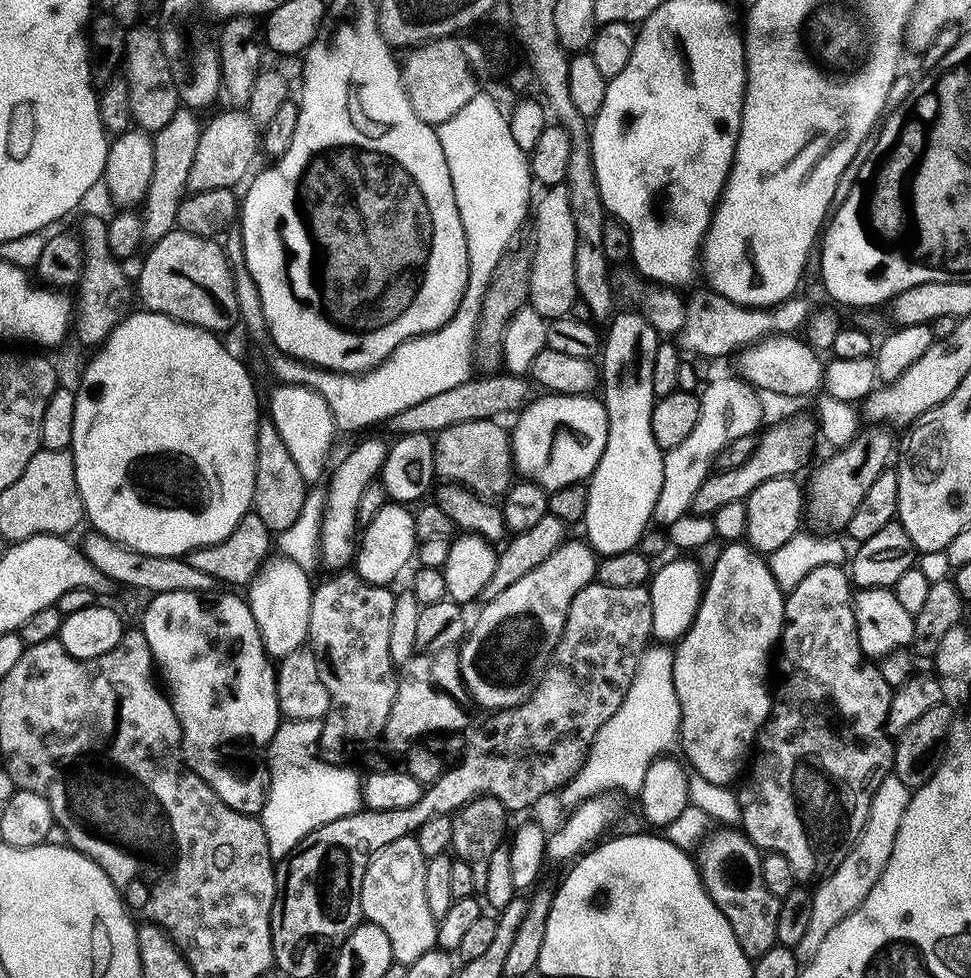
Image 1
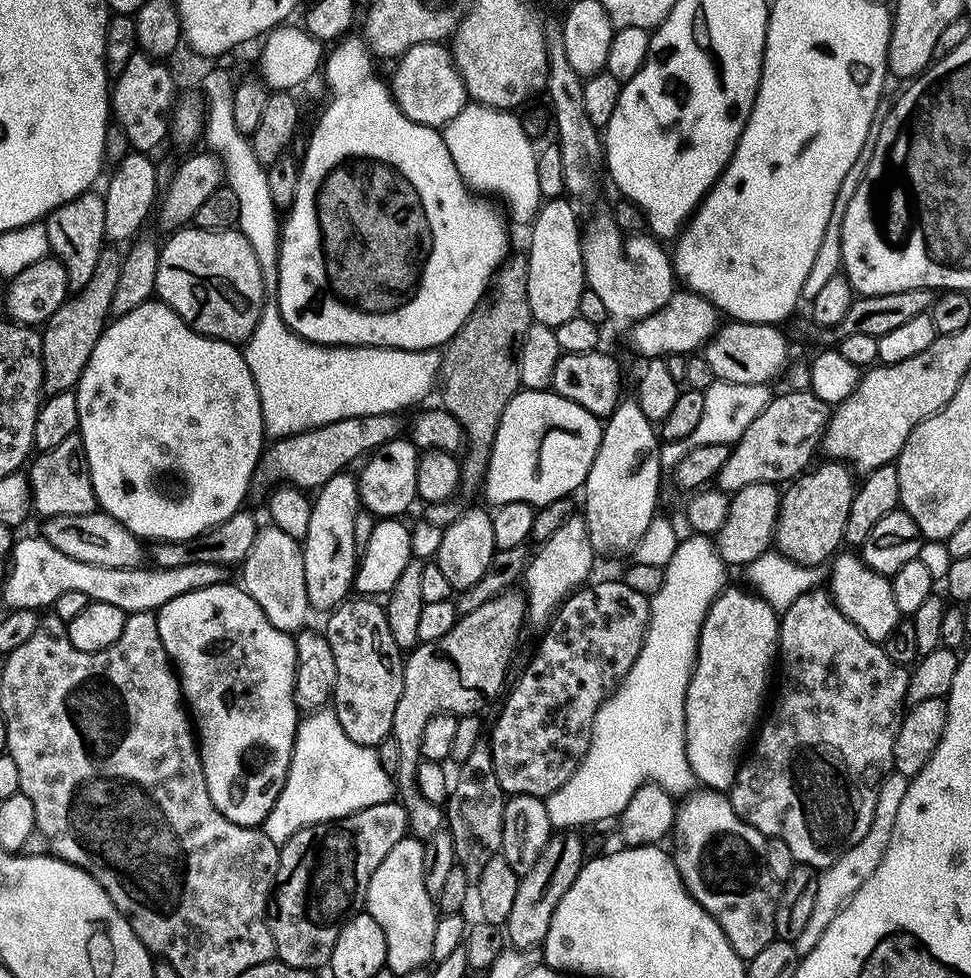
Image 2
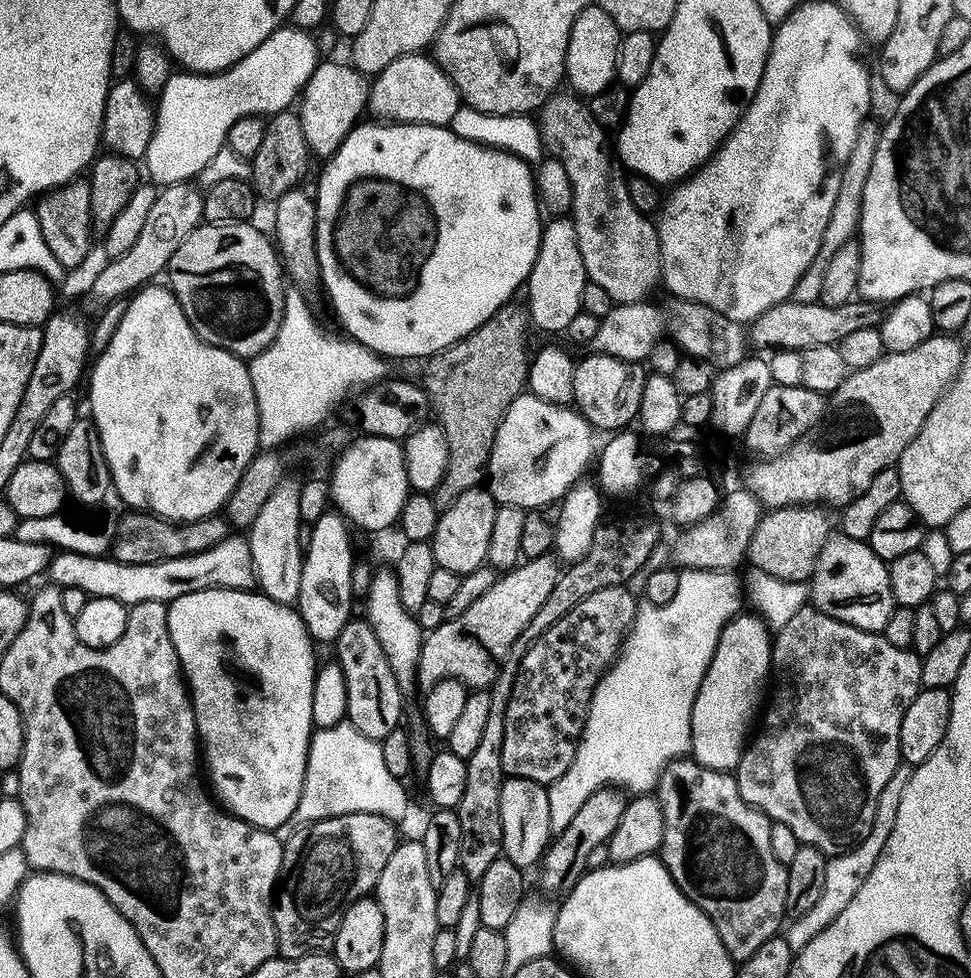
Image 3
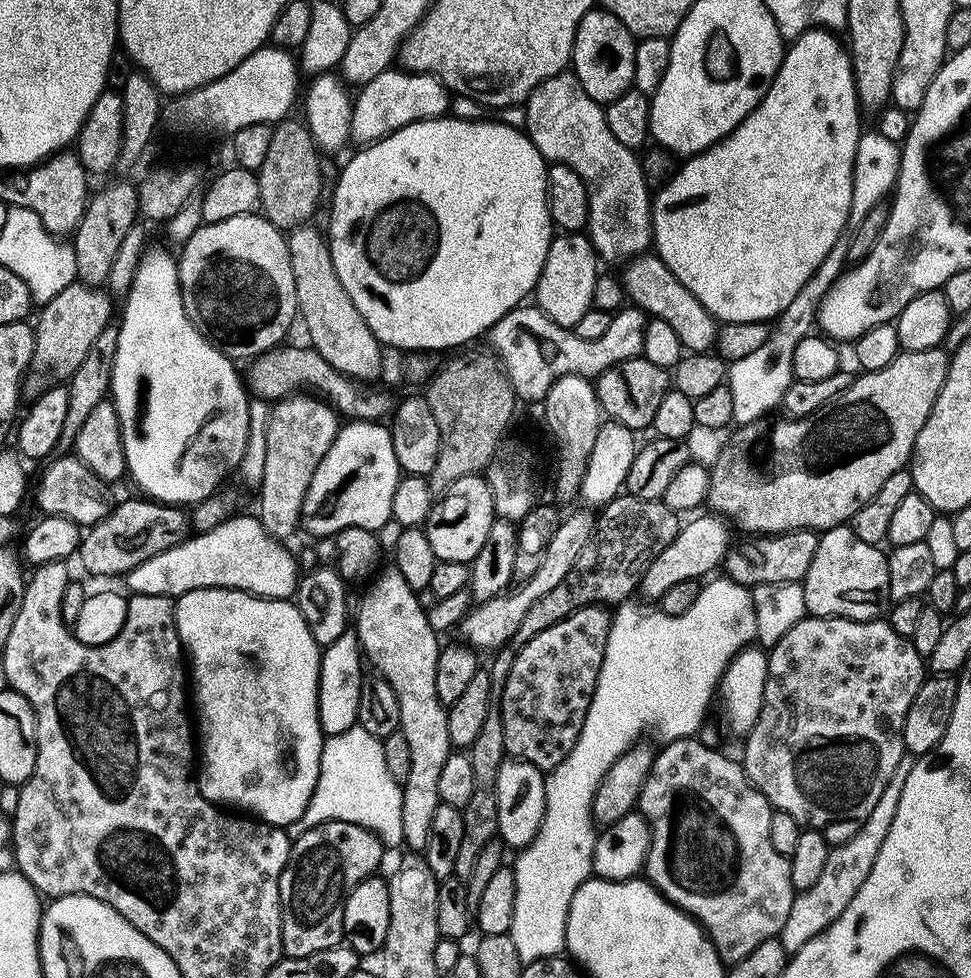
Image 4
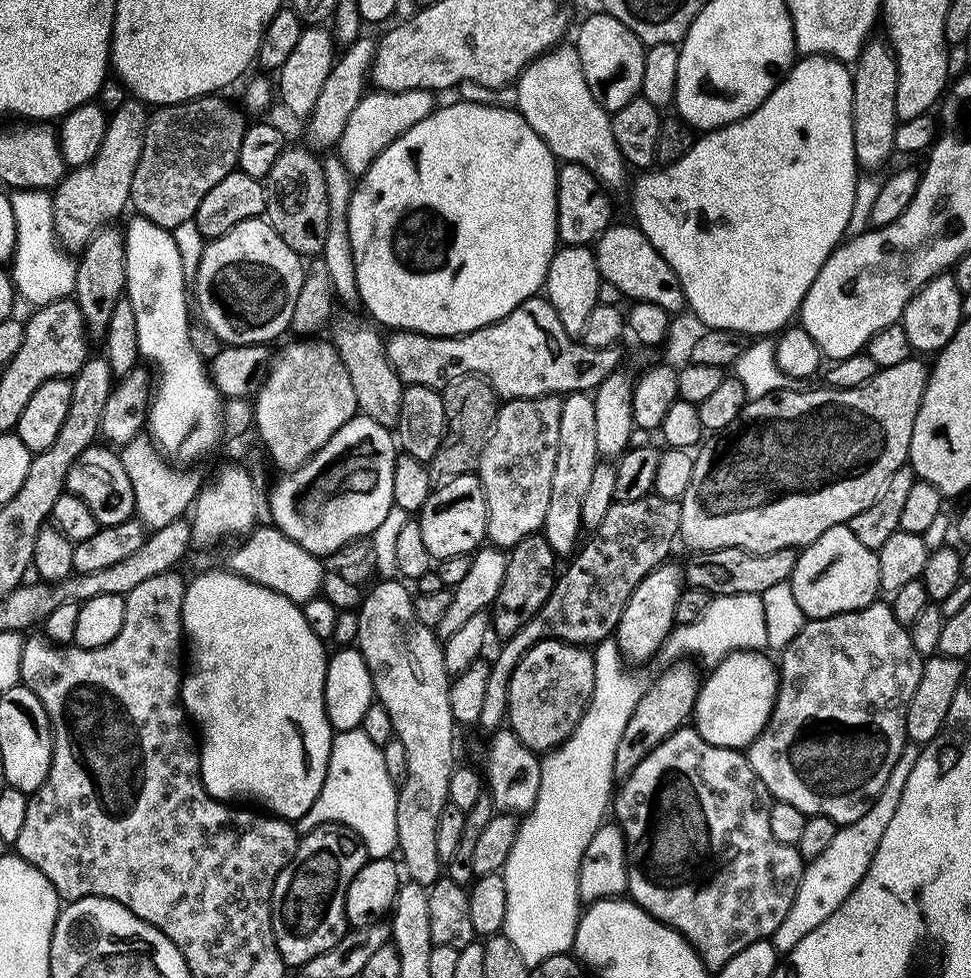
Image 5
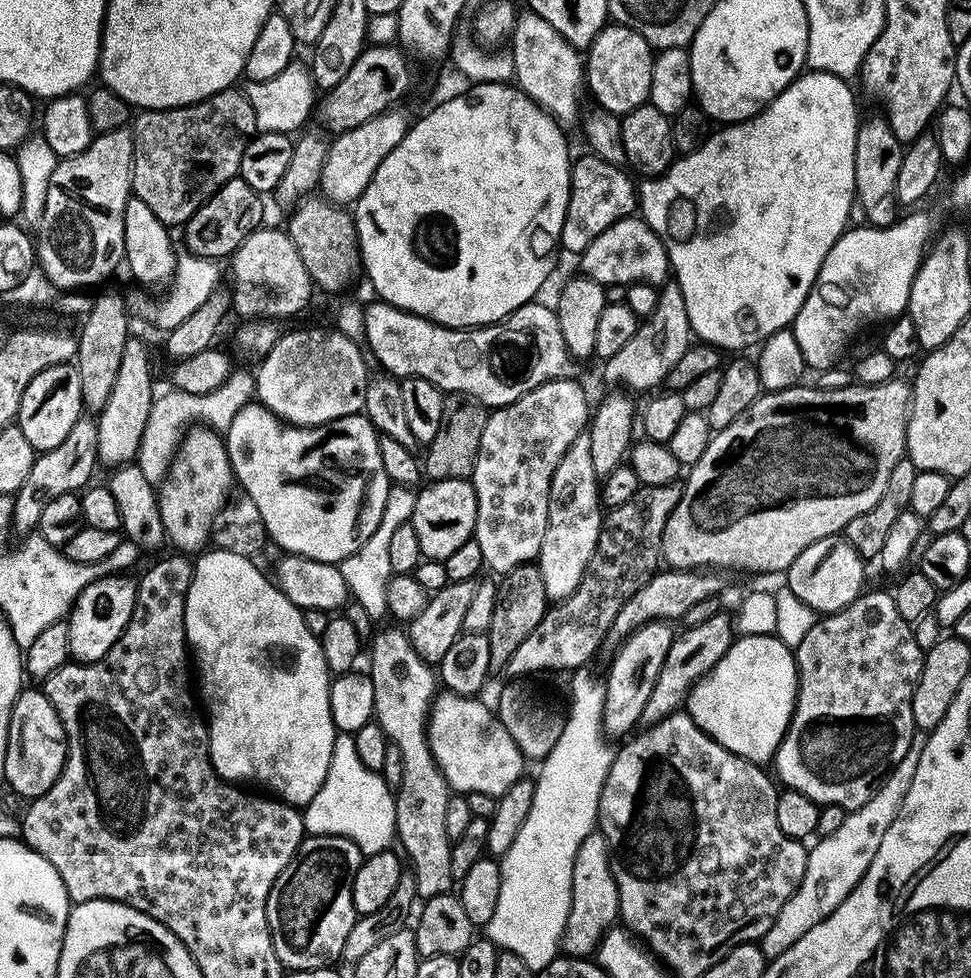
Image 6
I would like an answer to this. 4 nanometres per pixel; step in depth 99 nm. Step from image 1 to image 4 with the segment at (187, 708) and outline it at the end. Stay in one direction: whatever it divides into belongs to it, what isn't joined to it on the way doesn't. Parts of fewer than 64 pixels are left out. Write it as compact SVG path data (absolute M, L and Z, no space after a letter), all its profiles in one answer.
M203 588L182 594L175 601L175 606L180 643L186 653L187 663L190 665L190 696L191 699L192 696L196 699L194 720L198 725L198 744L202 749L202 771L198 776L200 793L217 806L233 804L236 808L245 808L248 811L245 813L259 818L265 824L287 829L289 824L298 822L298 818L302 818L314 794L314 786L319 776L319 762L326 739L323 729L320 728L319 710L316 705L321 646L316 644L303 614L292 600L268 600L264 596L251 596L249 592L239 592L233 588Z

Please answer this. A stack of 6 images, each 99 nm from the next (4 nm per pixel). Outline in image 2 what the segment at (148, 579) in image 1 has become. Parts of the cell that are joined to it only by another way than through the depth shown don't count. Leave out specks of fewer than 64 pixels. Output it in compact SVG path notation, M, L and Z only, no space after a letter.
M97 510L90 514L49 516L43 524L44 540L50 542L54 550L62 550L62 554L67 554L78 562L90 562L90 566L107 566L110 570L139 568L145 563L146 550L140 537L126 530L126 526L118 522L118 518L105 512Z

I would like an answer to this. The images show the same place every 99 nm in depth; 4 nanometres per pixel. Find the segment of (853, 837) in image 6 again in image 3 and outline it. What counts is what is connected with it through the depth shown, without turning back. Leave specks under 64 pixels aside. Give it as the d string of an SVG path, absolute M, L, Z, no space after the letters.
M901 762L894 770L890 782L886 782L882 795L878 798L878 810L874 814L874 826L870 826L870 834L862 838L859 844L833 855L826 864L826 876L822 887L822 894L818 897L818 902L810 910L806 911L802 917L791 921L787 925L786 935L790 942L790 950L793 954L801 952L842 910L846 910L849 902L854 902L854 894L862 887L862 882L870 878L870 870L874 870L874 862L878 862L878 854L882 854L882 846L886 846L886 838L890 838L890 830L894 830L894 817L898 815L898 802L902 802L902 790L906 790L906 782L910 782L913 765Z

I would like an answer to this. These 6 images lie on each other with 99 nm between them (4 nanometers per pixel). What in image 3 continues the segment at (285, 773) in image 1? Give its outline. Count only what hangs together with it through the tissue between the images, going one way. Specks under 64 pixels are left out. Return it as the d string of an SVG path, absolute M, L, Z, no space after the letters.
M347 722L317 729L308 748L302 798L296 807L295 823L307 826L315 820L355 812L382 814L382 818L400 822L408 812L408 792L390 770L382 748L379 741L366 738Z

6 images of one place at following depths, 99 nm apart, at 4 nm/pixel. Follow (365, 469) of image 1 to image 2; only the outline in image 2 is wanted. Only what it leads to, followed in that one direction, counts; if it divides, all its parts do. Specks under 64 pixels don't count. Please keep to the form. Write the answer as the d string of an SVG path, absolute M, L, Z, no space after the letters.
M343 471L332 476L315 493L311 505L308 532L302 541L306 594L309 607L326 614L347 599L356 574L358 555L354 548L354 518L360 509L360 493L355 475Z

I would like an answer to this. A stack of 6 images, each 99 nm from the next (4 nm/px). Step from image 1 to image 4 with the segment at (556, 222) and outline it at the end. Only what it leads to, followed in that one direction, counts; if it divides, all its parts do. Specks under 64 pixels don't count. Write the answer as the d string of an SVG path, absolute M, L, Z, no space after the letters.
M584 232L553 235L542 274L534 289L535 307L541 308L558 326L575 329L578 318L594 306L598 257L592 241Z

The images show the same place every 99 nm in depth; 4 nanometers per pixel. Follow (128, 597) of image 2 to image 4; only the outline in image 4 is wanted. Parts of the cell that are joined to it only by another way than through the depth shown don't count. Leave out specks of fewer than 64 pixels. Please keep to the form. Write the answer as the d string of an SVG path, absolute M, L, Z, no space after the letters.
M233 514L210 530L189 535L173 548L162 550L162 554L154 554L154 558L142 562L142 566L134 566L134 570L126 573L127 591L132 594L162 594L179 598L182 594L203 588L233 588L239 592L249 592L251 596L264 596L268 600L292 600L297 595L297 585L302 579L302 571L293 549L283 548L279 539L269 535L259 515L240 515Z

